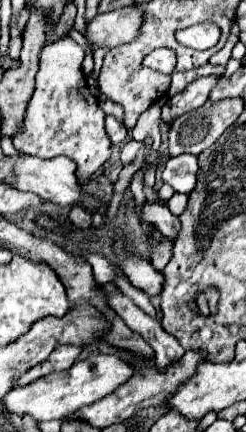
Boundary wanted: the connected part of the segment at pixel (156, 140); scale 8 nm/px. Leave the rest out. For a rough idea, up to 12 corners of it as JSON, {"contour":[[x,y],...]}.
{"contour":[[153,104],[131,130],[133,140],[153,138],[159,148],[161,106]]}

